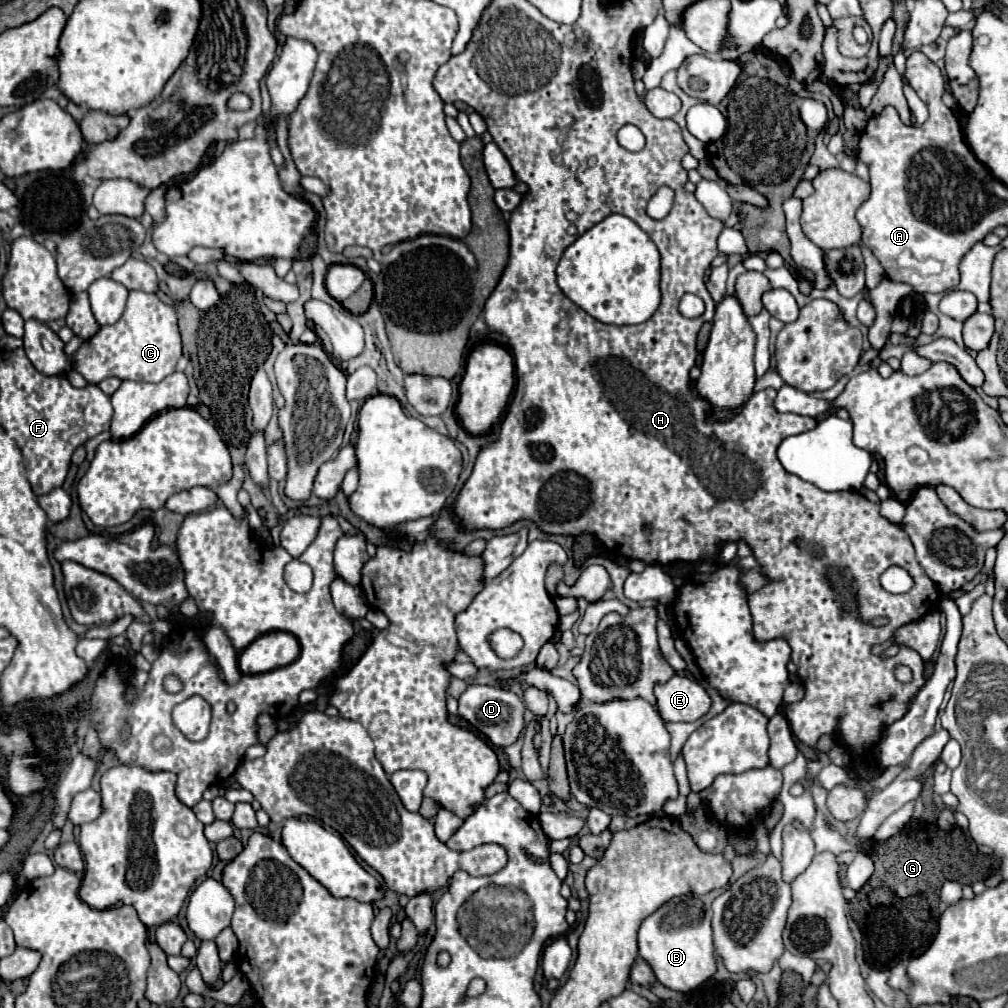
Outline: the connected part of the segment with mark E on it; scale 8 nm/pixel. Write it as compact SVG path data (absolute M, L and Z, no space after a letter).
M673 675L665 685L657 685L655 697L663 721L691 723L711 709L709 693L695 679L683 675Z

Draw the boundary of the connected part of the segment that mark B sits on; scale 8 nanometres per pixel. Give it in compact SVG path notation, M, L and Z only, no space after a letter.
M673 897L651 913L639 929L639 957L653 969L657 981L673 991L689 993L711 979L717 971L715 947L711 935L711 917L699 897Z

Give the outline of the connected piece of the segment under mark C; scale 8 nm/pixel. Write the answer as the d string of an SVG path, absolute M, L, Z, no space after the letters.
M129 291L125 315L115 325L101 327L91 339L83 341L75 353L73 367L93 385L107 377L157 383L175 371L179 357L181 335L175 309L165 305L157 295Z

